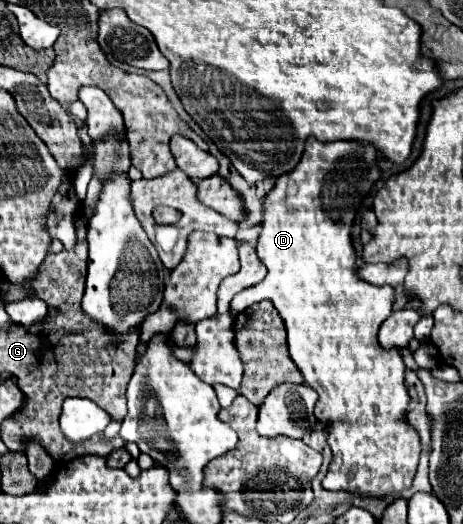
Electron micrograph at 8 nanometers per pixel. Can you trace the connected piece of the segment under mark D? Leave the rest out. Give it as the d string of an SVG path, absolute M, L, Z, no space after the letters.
M306 140L300 162L290 172L278 176L272 190L262 198L264 218L260 224L262 232L258 236L256 252L268 268L268 274L256 286L236 294L230 302L230 312L238 314L248 306L268 298L282 316L288 330L290 358L302 372L304 382L320 396L314 414L318 420L328 422L330 426L328 444L334 458L326 478L322 480L322 486L328 490L386 496L410 488L420 456L420 440L404 420L410 396L404 384L406 366L402 354L398 348L384 348L378 342L378 328L392 312L394 288L374 286L358 276L358 254L352 242L354 218L364 202L364 196L356 192L372 192L374 184L382 176L382 170L378 168L380 158L382 152L378 148L356 140Z

